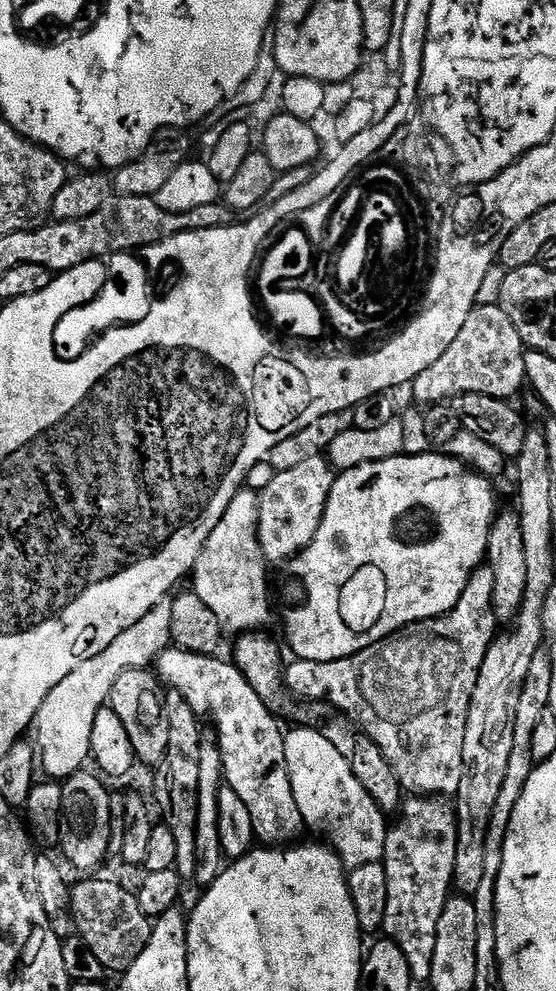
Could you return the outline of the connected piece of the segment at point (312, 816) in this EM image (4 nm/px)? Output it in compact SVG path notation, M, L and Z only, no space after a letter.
M297 727L296 732L289 731L284 737L284 753L290 786L294 790L294 802L298 802L298 810L302 814L305 825L316 832L325 832L327 843L333 852L340 855L345 869L351 870L367 864L378 864L384 859L384 847L390 827L386 813L366 794L366 786L354 778L354 770L350 770L350 762L330 746L330 742L321 732L314 728Z

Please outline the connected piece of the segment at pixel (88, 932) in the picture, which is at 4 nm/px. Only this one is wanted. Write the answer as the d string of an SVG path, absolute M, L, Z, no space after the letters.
M96 878L81 879L84 881L71 889L72 923L98 962L102 962L109 973L123 974L131 969L134 958L142 954L152 933L152 920L142 914L142 908L131 891L127 892L112 880L92 879Z

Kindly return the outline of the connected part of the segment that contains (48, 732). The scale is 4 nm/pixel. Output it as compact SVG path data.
M165 598L146 614L130 630L118 634L102 654L90 658L90 662L82 662L78 670L66 674L50 694L46 694L46 702L36 715L34 733L36 732L35 747L38 749L38 764L44 767L45 777L60 782L72 776L75 772L89 763L92 755L90 746L90 733L94 730L94 718L98 718L98 710L102 710L109 703L114 682L126 670L135 668L148 668L155 665L156 659L161 652L167 650L172 644L172 631L170 630L170 610L172 609L171 599Z

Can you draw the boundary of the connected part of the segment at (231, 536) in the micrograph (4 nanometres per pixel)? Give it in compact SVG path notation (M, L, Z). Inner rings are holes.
M241 490L234 494L226 514L214 526L210 538L200 551L194 569L196 584L194 591L218 618L225 633L243 634L265 627L268 620L268 571L258 538L258 510L260 497L251 490Z

